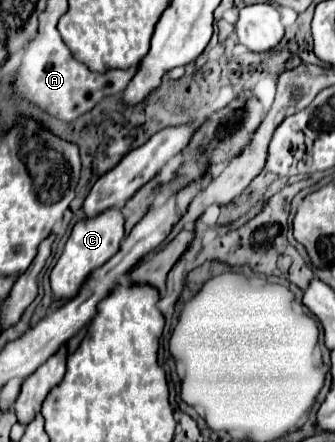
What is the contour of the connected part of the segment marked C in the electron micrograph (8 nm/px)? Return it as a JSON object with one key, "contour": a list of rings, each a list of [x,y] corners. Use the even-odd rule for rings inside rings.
{"contour":[[[120,207],[108,209],[106,213],[100,213],[98,217],[92,217],[92,219],[80,219],[72,227],[72,233],[64,245],[64,251],[50,275],[50,285],[52,285],[56,299],[68,299],[76,295],[84,279],[94,269],[104,265],[112,255],[116,255],[116,251],[120,249],[122,235],[124,235],[124,213]]]}

